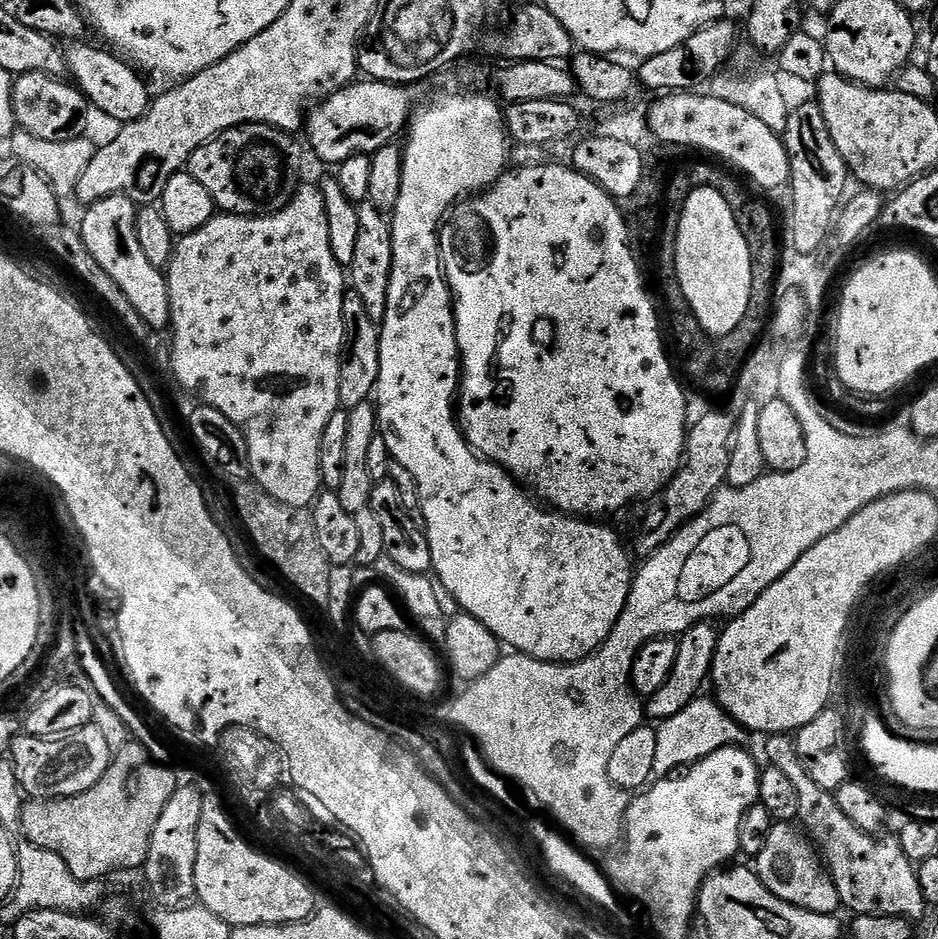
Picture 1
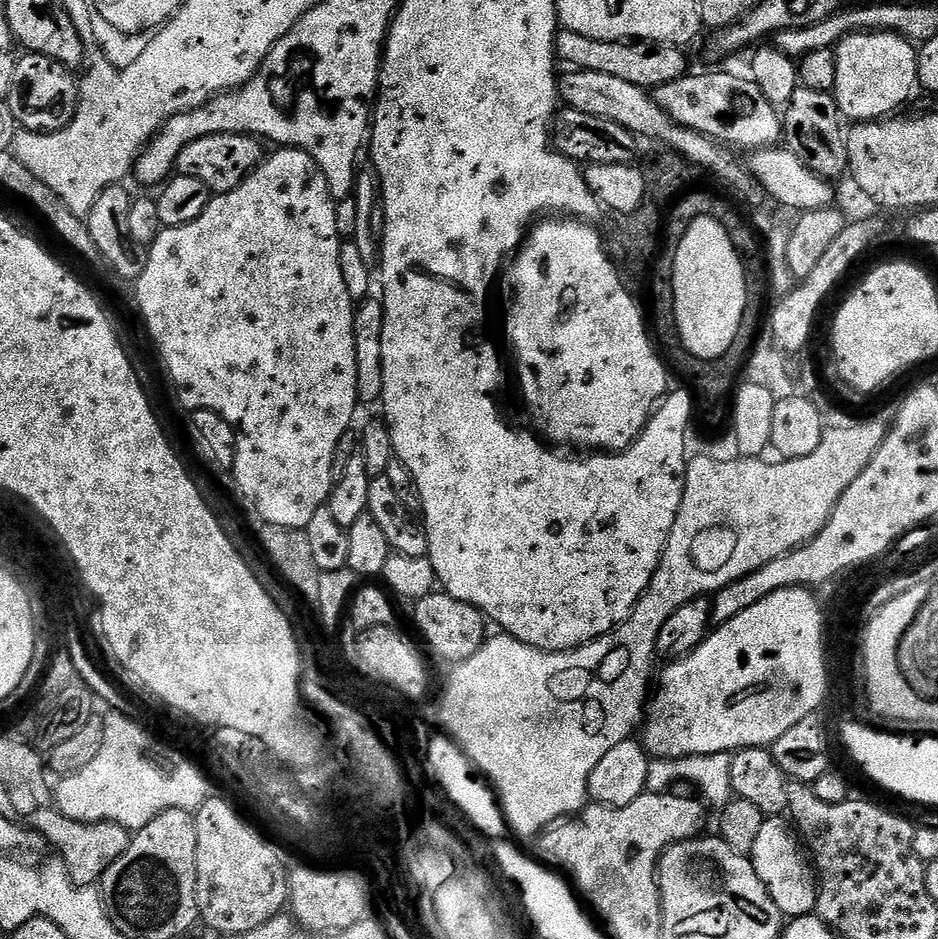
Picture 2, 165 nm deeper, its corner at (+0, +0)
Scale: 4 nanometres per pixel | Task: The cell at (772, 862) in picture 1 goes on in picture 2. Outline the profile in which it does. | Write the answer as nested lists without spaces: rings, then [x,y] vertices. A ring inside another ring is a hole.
[[[770,816],[762,822],[762,830],[754,842],[750,857],[758,878],[766,886],[770,898],[785,917],[807,916],[815,913],[818,876],[806,855],[801,837],[784,816]]]

